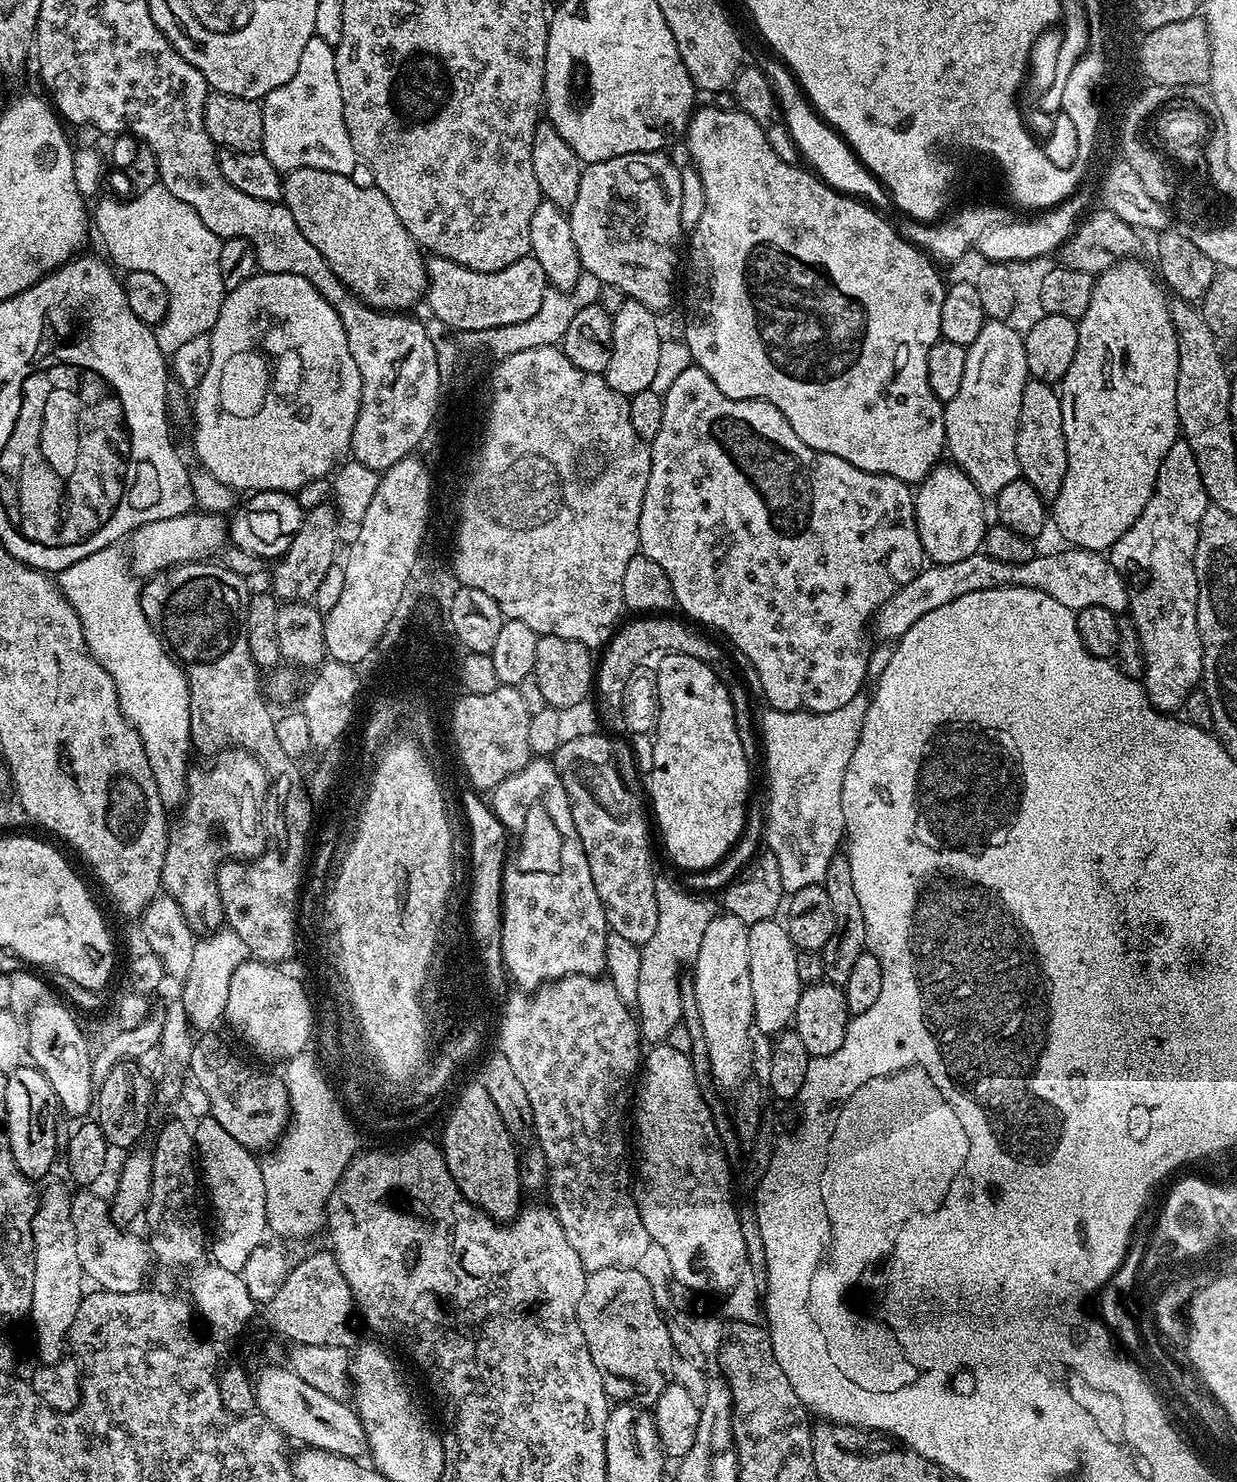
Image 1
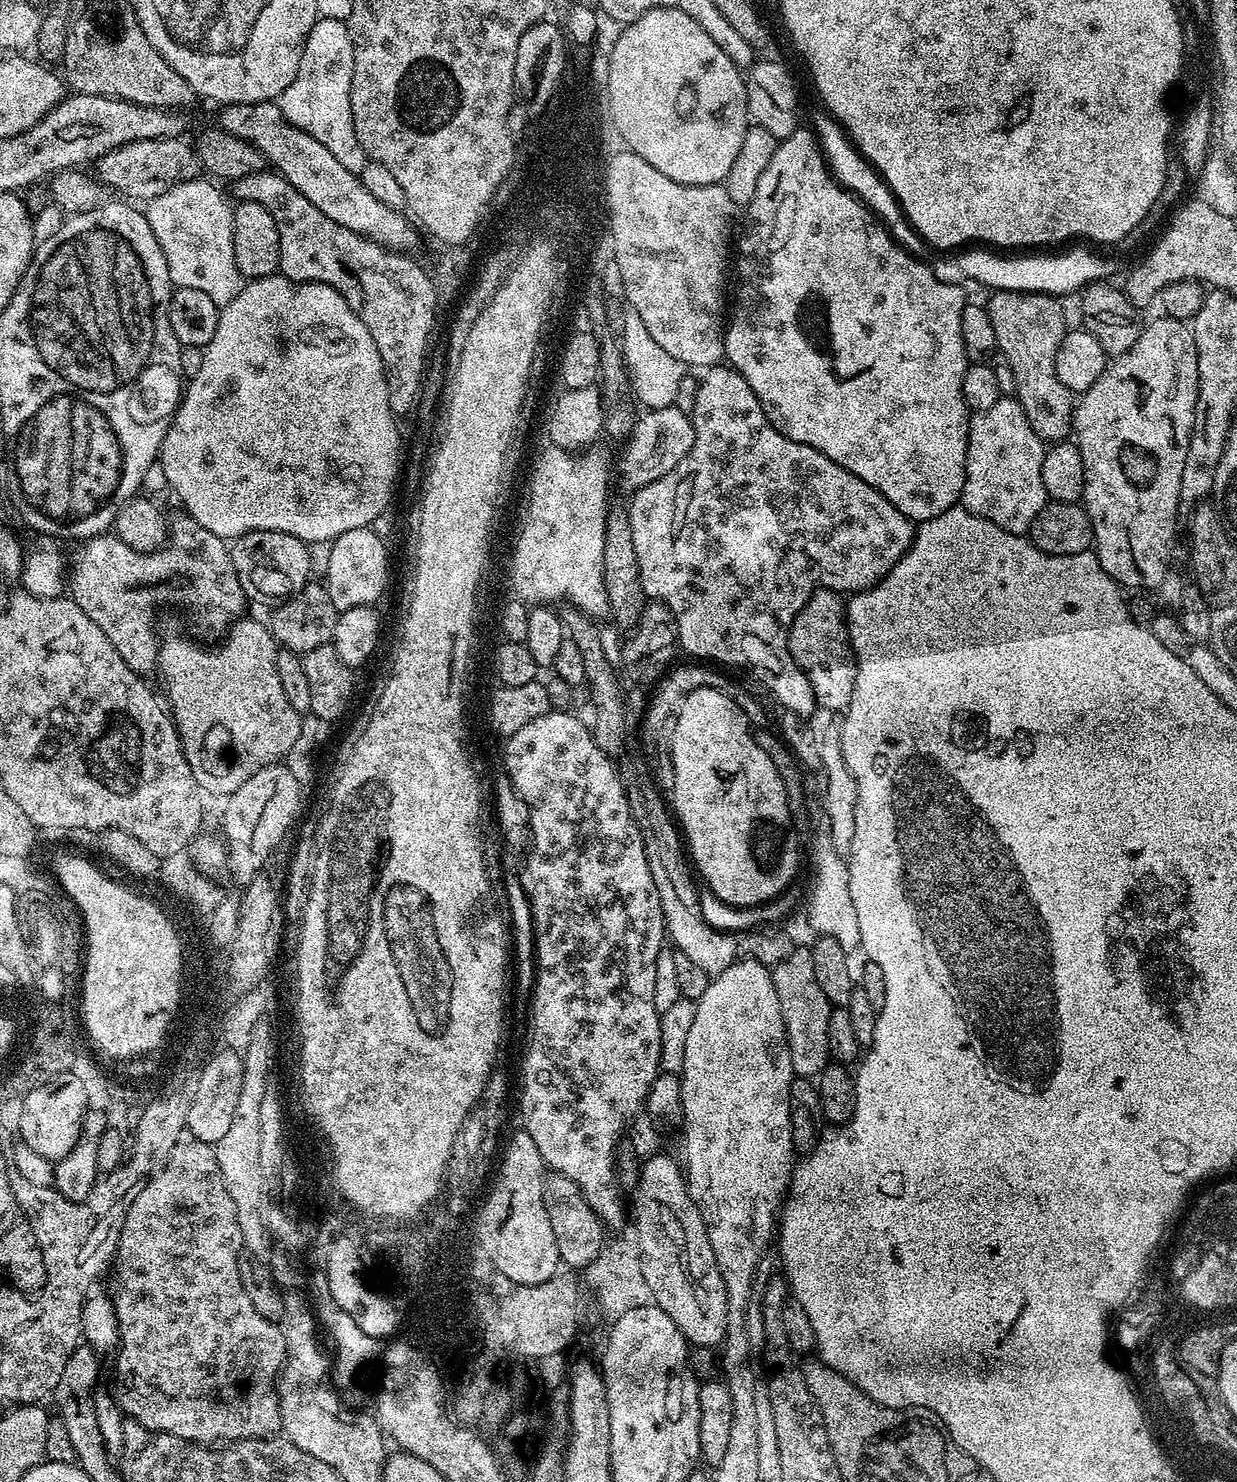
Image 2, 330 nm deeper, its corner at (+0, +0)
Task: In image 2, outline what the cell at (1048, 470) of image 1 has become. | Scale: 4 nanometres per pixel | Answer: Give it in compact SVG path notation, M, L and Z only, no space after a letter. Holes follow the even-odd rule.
M993 291L989 296L992 297L986 300L986 307L994 326L996 347L1012 371L1012 384L1016 387L1014 398L1022 410L1026 410L1026 418L1030 418L1030 430L1034 430L1034 434L1038 434L1038 438L1048 446L1069 439L1074 432L1074 393L1058 382L1056 369L1058 346L1062 346L1066 331L1064 308L1059 304L1061 301L1055 295L1036 292Z

